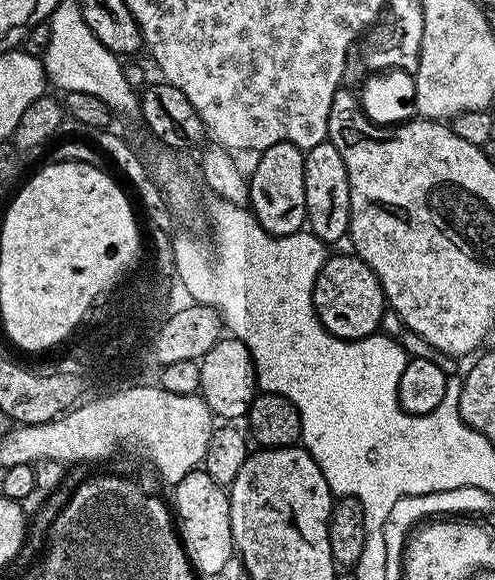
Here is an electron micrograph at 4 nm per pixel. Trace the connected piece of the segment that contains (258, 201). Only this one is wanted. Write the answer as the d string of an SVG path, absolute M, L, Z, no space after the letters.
M273 144L258 155L259 163L256 164L255 171L249 174L249 209L261 224L261 228L273 236L298 234L304 229L307 221L303 156L304 151L293 144Z

